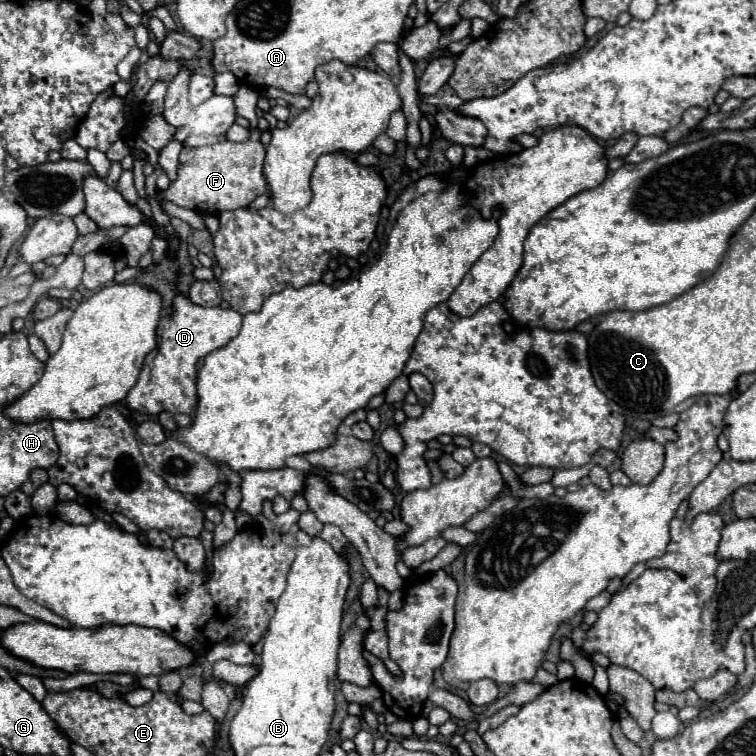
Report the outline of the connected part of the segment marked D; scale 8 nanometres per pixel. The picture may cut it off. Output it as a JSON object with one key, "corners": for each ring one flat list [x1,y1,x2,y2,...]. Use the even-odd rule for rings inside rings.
{"corners":[[175,297,171,317,159,323,159,343,145,357,141,375,125,397,127,405,143,415,159,415,163,411,171,411,171,415,195,415,195,403,199,403,199,395,195,395,197,359,233,339,241,329,241,319,243,317,233,309,199,307,193,305,187,297]]}

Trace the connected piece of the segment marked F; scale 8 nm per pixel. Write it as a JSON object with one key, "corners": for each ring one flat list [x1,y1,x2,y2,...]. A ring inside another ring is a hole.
{"corners":[[261,117,259,129,251,131,251,139,245,143,221,141,215,145,181,151,177,181,173,181,167,191,159,191,157,195,205,215,219,215,223,211,249,207,259,195,268,190,267,181,263,177,265,155,263,145,259,143,259,135,267,127,269,127,267,119]]}

